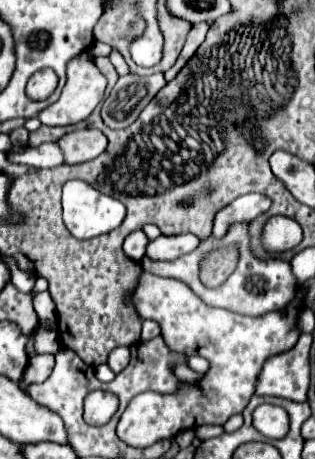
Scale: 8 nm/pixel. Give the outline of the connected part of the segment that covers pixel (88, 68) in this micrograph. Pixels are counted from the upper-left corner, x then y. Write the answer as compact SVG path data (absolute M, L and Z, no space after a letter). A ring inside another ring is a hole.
M84 50L84 52L80 52L78 56L74 56L68 62L66 84L60 98L58 98L58 104L52 104L52 106L44 108L40 122L44 126L70 126L70 124L78 124L78 122L86 120L92 114L92 110L102 102L104 90L106 90L106 78L96 70L90 52Z

